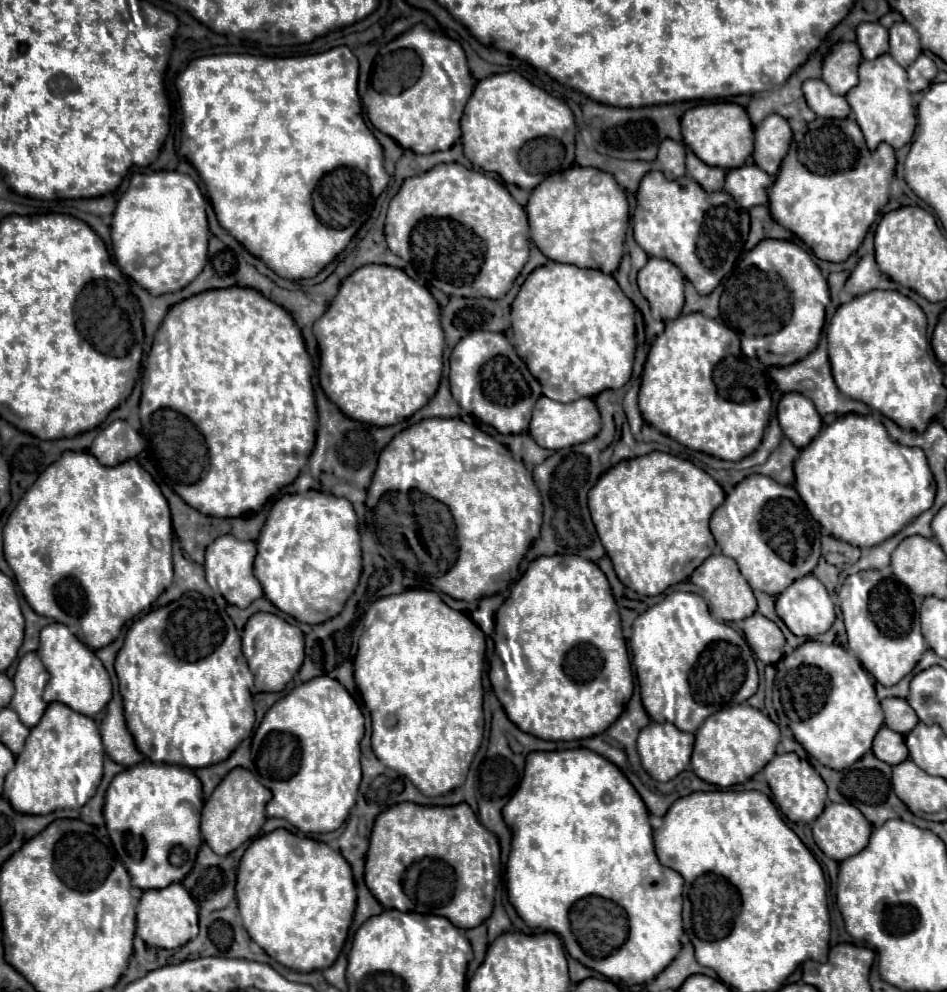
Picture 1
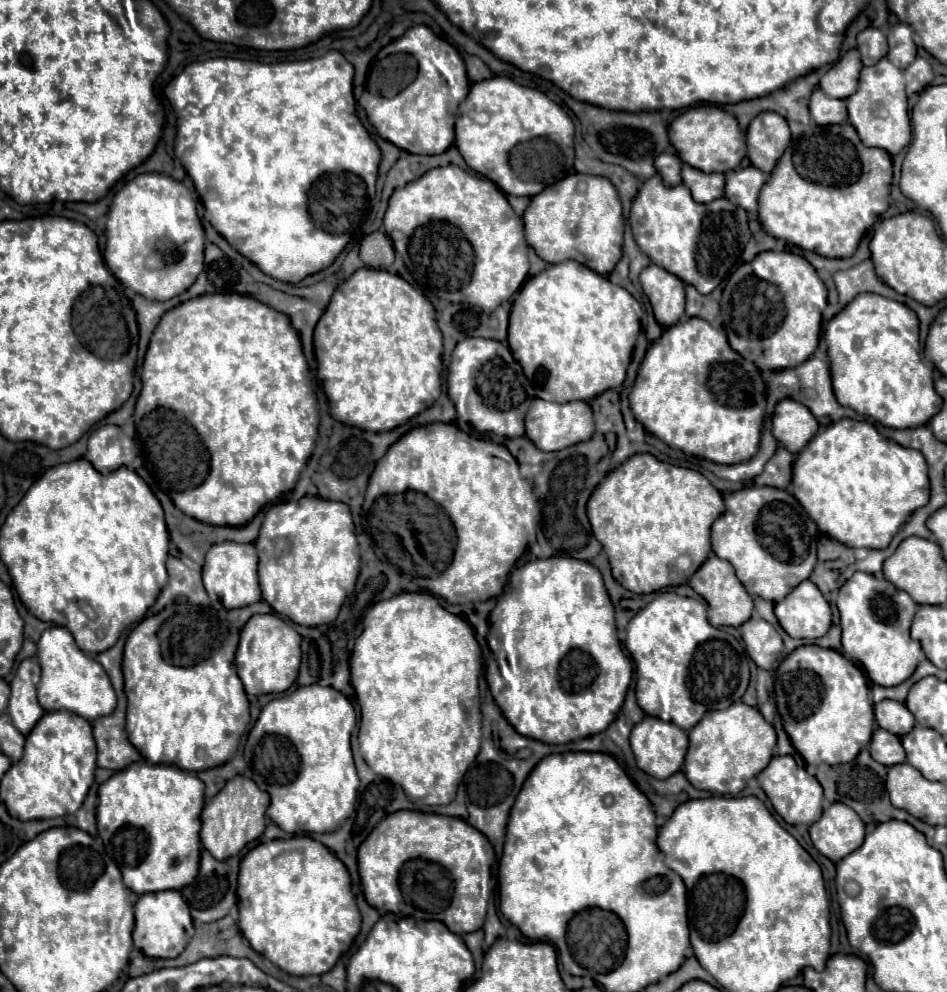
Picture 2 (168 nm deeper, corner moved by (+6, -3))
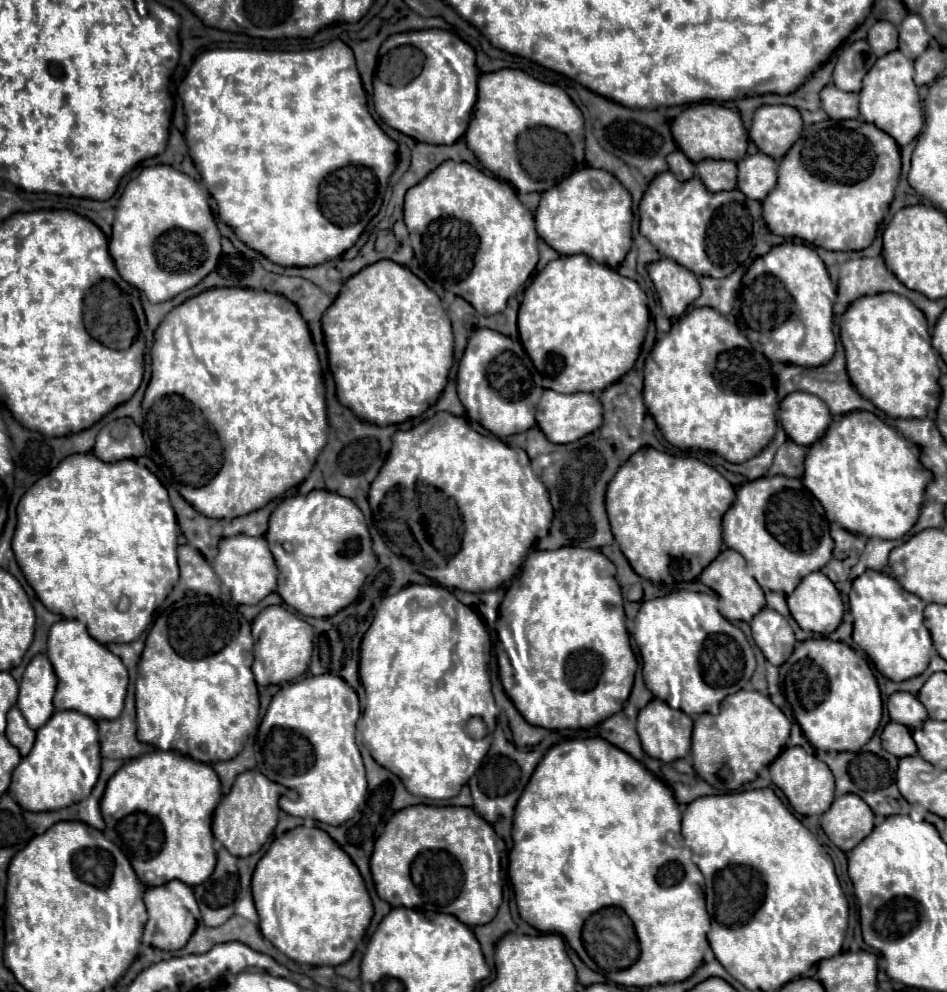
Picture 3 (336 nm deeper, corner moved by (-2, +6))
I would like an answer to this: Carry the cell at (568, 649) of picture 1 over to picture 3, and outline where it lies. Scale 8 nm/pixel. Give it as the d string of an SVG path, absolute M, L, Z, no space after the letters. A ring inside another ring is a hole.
M594 549L535 550L506 590L495 629L508 663L498 663L498 673L506 695L530 725L544 729L590 729L624 707L638 661L630 647L618 581L614 591L614 573L614 563Z

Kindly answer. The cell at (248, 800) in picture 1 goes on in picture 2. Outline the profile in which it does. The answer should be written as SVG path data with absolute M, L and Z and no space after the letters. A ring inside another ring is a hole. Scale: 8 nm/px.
M236 776L226 782L226 786L204 806L202 810L202 846L214 858L226 860L236 856L242 848L250 842L258 840L266 828L266 808L268 808L268 794L262 792L250 778Z

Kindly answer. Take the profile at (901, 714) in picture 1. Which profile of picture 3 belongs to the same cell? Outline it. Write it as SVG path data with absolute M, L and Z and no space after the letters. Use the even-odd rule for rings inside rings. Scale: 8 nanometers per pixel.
M892 693L888 697L888 715L892 721L906 725L908 729L920 729L920 725L926 721L928 713L924 705L916 699L912 693Z

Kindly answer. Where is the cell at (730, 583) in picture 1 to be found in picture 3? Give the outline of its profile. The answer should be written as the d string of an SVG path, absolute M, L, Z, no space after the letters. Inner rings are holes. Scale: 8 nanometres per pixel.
M722 549L720 555L702 571L700 581L718 593L718 597L722 601L720 613L728 621L746 621L746 623L750 623L752 617L766 605L764 603L764 591L760 589L760 585L756 583L756 579L748 571L744 557L736 551L732 551L732 549Z

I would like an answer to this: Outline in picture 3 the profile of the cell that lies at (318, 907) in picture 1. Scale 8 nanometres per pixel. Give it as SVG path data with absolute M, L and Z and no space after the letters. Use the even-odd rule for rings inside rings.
M296 827L274 839L252 875L252 897L262 935L304 965L346 963L372 919L364 881L342 847L318 827Z

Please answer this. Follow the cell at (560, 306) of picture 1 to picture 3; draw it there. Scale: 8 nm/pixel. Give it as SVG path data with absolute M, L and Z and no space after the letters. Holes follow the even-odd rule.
M586 255L558 257L534 275L518 313L520 341L544 377L544 387L558 393L596 393L626 375L648 329L646 293L628 277Z

